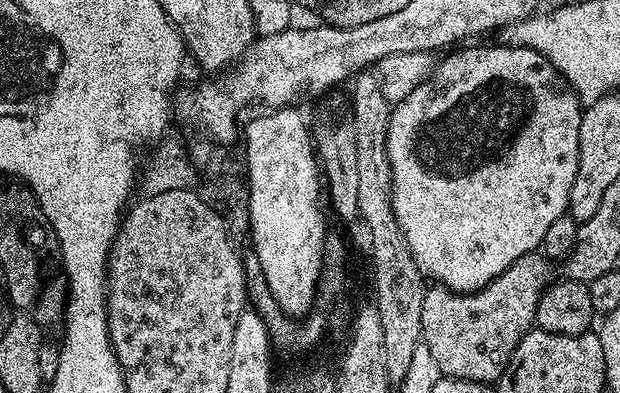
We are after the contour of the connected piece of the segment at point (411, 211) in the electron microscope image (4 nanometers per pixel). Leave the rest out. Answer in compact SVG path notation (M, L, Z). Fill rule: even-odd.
M476 45L473 49L460 47L449 52L444 62L427 81L423 81L406 99L392 105L390 127L386 131L386 155L392 172L392 210L398 219L398 227L410 247L410 255L418 263L421 274L435 284L444 285L455 293L473 293L490 283L506 267L510 267L522 255L537 252L543 243L543 235L550 223L568 213L570 187L574 187L574 175L578 175L578 139L580 138L580 114L582 106L568 80L538 51L521 45Z

